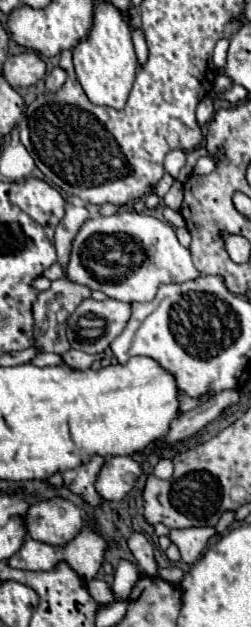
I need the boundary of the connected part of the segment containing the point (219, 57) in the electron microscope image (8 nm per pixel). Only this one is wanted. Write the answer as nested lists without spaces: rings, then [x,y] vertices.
[[[218,40],[214,46],[214,64],[218,70],[224,70],[226,66],[226,50],[228,50],[228,40]]]

